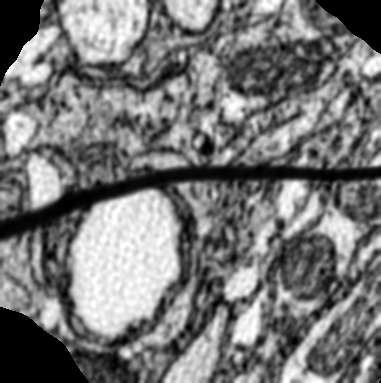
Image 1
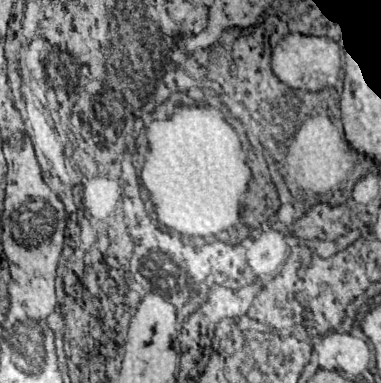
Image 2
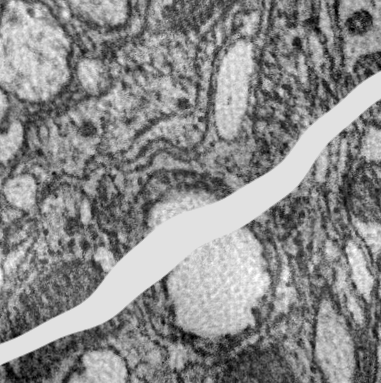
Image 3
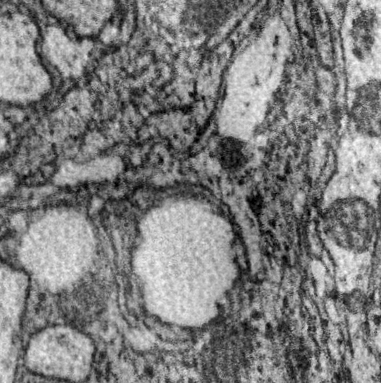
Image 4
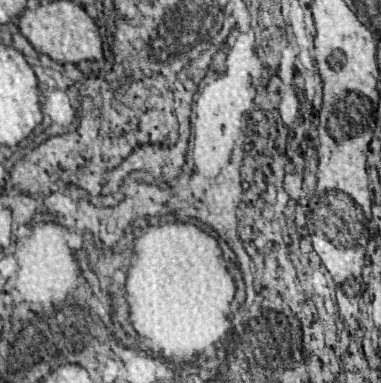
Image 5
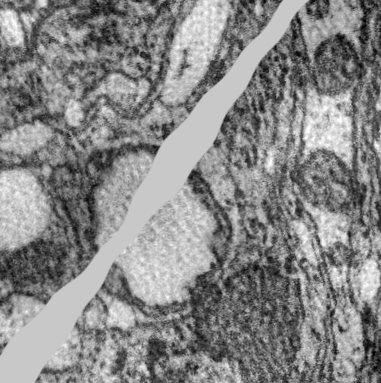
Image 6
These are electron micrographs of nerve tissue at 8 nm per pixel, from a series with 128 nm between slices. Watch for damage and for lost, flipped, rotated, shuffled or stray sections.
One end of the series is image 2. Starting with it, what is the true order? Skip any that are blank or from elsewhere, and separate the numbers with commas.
2, 4, 6, 5, 3, 1

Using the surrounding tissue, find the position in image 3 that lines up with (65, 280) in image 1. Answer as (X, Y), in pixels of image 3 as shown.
(178, 341)

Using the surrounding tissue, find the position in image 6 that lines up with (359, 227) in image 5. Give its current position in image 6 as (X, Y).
(348, 193)

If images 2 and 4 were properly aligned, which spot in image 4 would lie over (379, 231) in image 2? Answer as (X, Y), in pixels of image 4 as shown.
(10, 163)

